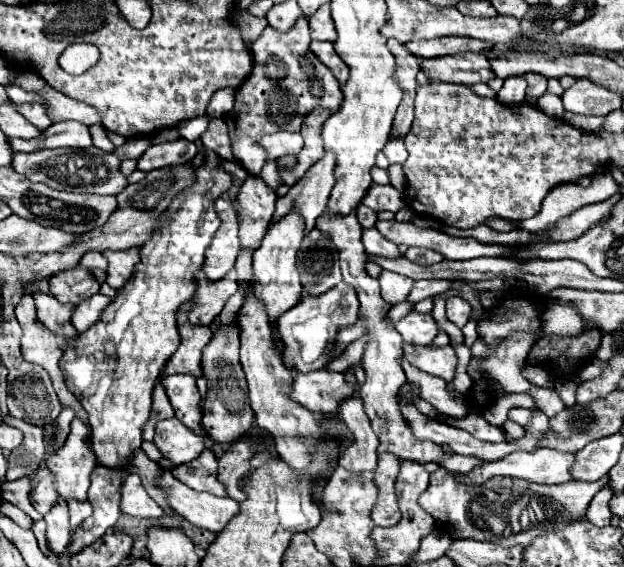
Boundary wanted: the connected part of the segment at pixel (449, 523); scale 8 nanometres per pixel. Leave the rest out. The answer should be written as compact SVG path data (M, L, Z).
M444 467L430 473L430 485L420 497L420 505L424 511L428 511L432 517L436 517L438 527L448 533L452 539L474 539L474 541L490 541L500 545L530 545L536 537L548 531L562 531L566 523L580 521L586 517L586 509L592 501L592 497L608 483L608 477L602 477L600 481L586 483L586 481L568 481L560 485L540 485L516 477L492 477L484 485L464 485L452 477L452 473Z

